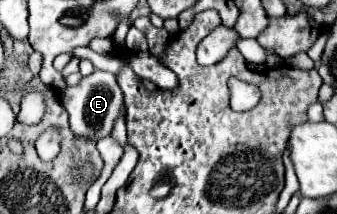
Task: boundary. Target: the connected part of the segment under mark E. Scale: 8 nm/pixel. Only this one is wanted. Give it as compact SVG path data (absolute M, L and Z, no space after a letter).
M94 71L92 75L84 77L80 81L80 85L64 89L64 93L60 97L60 103L70 115L72 133L78 135L78 137L90 139L90 141L98 141L98 139L110 135L110 131L114 127L114 121L120 117L122 91L120 91L120 87L116 83L116 77L112 73Z

